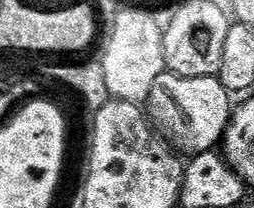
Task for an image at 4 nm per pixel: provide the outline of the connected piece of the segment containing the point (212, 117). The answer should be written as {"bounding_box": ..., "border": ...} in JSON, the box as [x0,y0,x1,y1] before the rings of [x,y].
{"bounding_box":[147,73,231,157],"border":[[[166,73],[155,81],[151,89],[147,100],[147,115],[154,128],[178,152],[192,157],[214,150],[222,142],[231,118],[229,99],[231,92],[221,84],[220,78],[179,77]]]}

